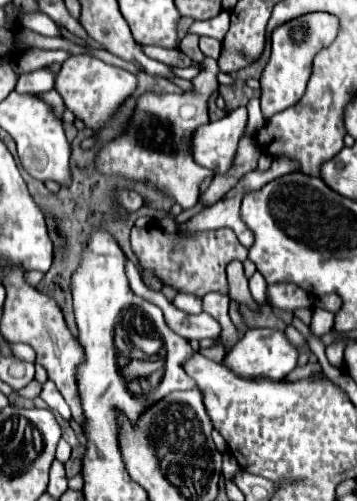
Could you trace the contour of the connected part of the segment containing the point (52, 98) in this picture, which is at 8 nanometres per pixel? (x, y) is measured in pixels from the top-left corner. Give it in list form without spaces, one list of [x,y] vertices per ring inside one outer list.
[[[49,91],[49,93],[43,93],[43,99],[55,109],[55,113],[59,113],[59,117],[61,117],[61,113],[63,113],[63,99],[61,99],[61,95],[57,93],[57,91]]]

